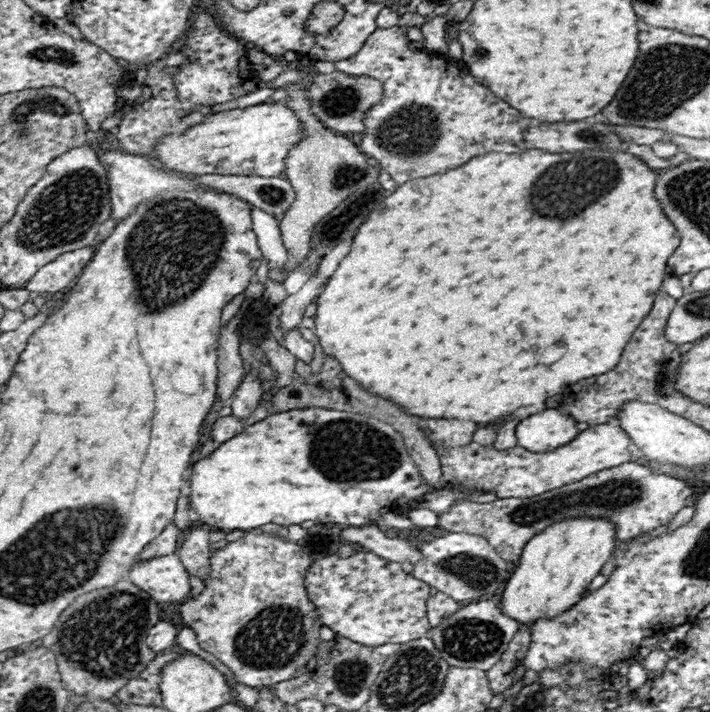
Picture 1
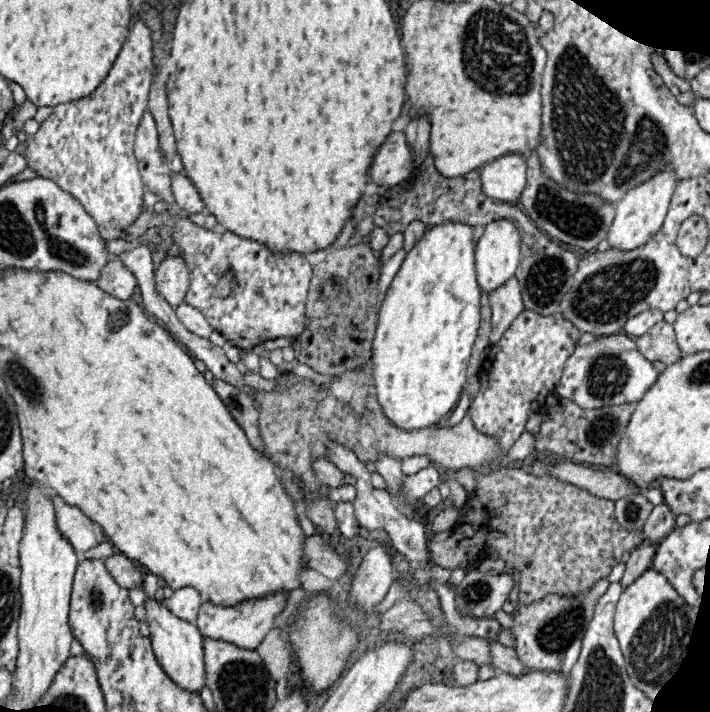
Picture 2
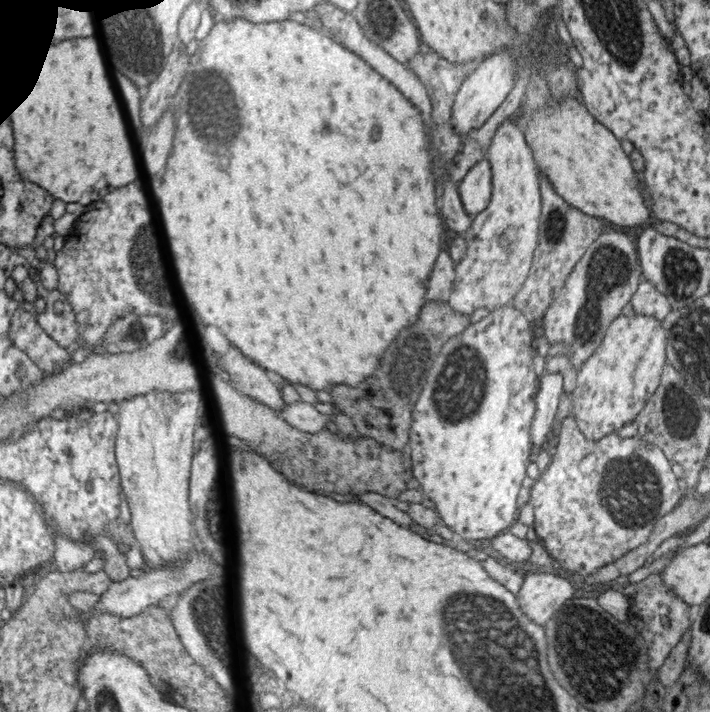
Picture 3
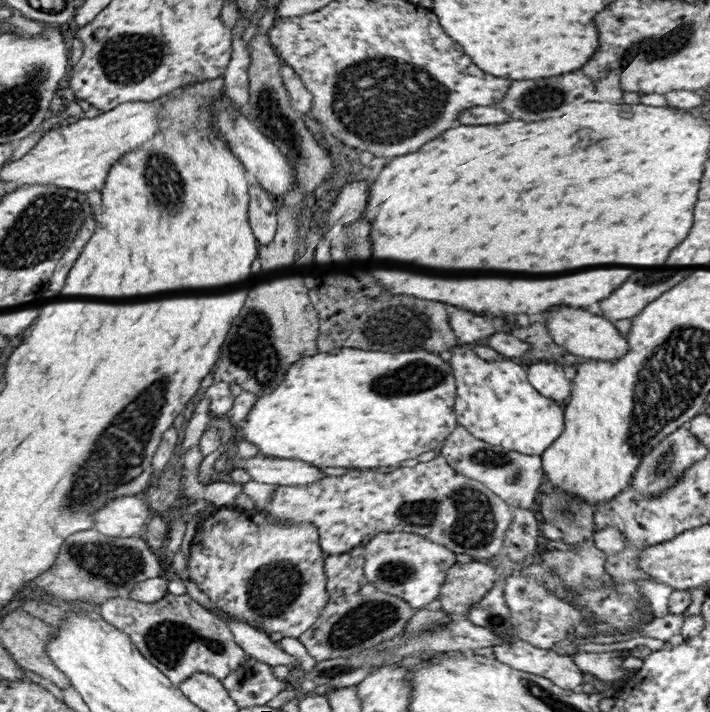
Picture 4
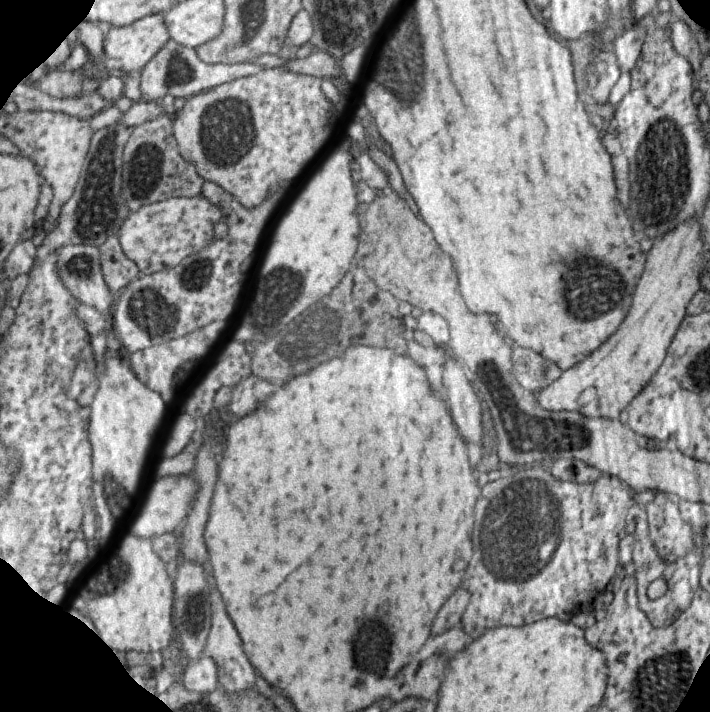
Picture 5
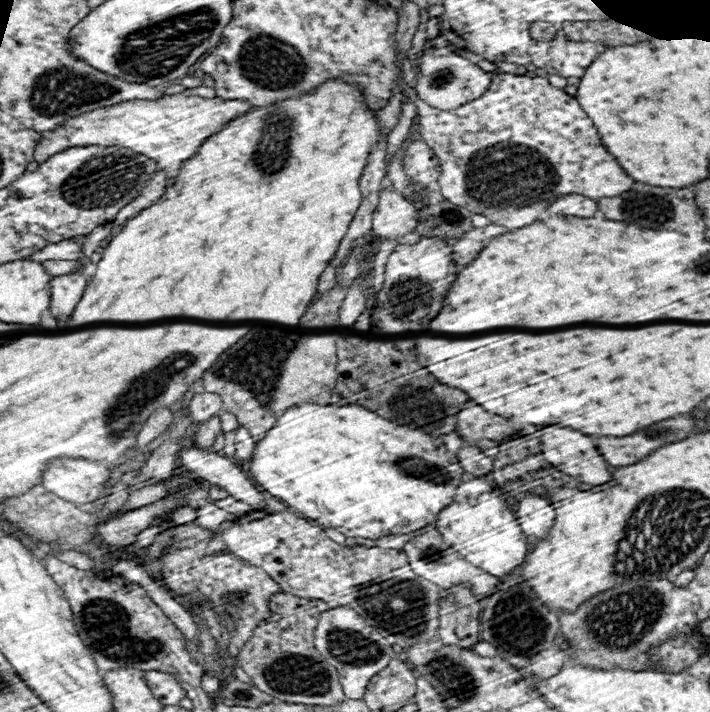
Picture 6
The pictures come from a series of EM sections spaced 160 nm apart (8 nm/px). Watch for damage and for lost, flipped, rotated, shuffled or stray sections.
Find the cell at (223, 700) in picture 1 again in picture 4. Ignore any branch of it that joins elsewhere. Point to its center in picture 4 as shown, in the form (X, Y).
(209, 692)

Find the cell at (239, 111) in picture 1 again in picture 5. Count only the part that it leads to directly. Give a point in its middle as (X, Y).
(602, 385)

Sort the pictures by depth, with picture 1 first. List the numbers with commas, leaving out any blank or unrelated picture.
1, 3, 5, 4, 6, 2

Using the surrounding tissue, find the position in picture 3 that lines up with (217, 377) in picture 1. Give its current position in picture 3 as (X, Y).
(356, 506)

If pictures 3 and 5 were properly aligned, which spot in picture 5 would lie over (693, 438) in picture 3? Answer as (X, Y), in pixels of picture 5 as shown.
(143, 141)

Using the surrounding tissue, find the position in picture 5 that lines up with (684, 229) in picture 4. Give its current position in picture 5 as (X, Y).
(242, 651)

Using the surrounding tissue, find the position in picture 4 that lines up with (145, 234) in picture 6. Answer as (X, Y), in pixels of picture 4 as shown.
(86, 276)

